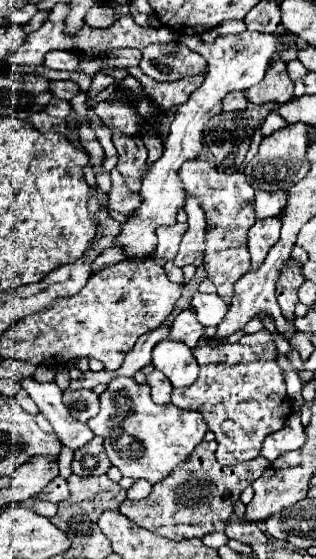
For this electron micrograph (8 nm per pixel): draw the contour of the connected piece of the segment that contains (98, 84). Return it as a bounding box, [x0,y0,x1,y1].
[88,71,115,96]

